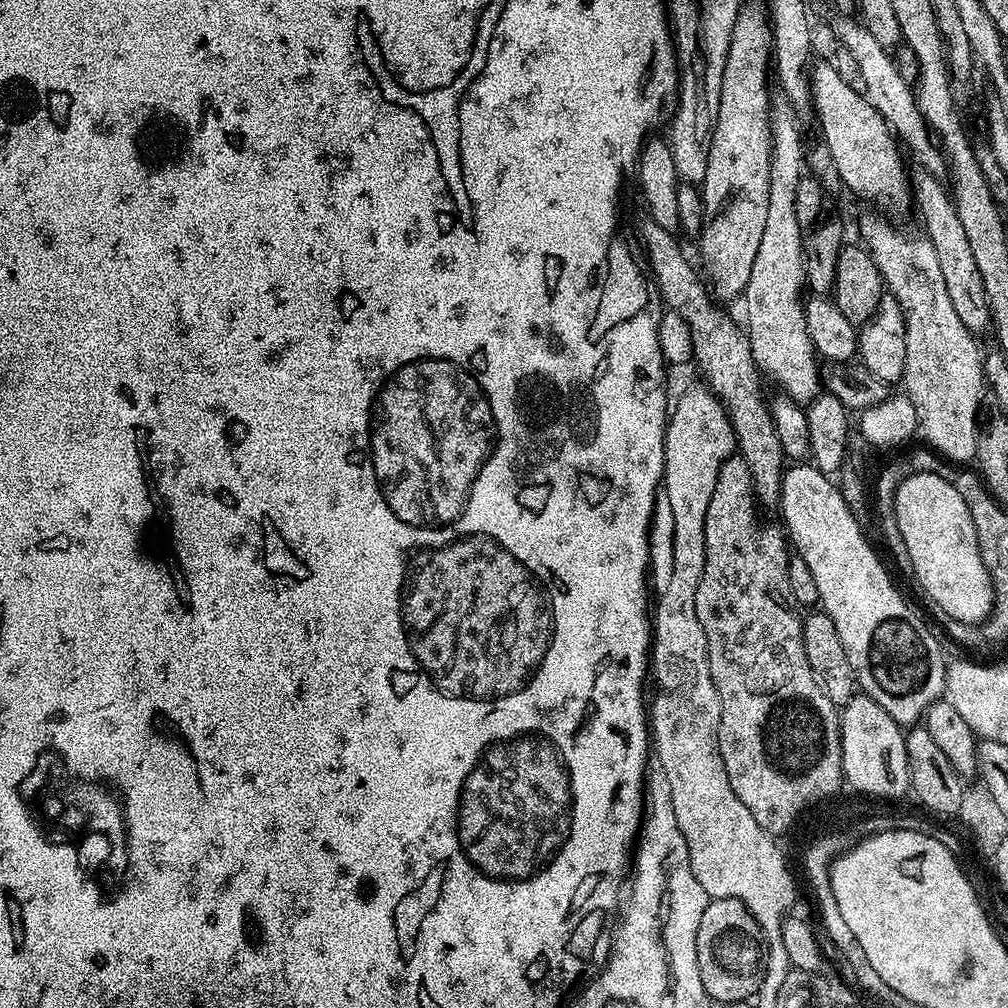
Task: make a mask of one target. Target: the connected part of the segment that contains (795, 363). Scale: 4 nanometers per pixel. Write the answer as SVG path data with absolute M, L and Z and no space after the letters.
M773 103L772 106L772 161L770 162L770 202L766 210L766 226L762 229L762 243L754 257L754 266L750 270L750 282L746 282L742 293L744 312L748 315L746 331L754 362L761 373L768 376L780 387L779 391L788 399L804 406L816 399L822 391L822 368L816 347L812 345L810 330L806 326L804 304L800 300L800 291L805 291L804 282L804 236L802 226L796 217L796 195L798 182L806 175L806 148L800 142L800 128L796 125L798 113L791 103Z

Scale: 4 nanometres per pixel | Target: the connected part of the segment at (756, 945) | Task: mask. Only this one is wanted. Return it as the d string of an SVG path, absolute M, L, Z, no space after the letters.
M709 899L706 910L702 910L702 922L698 922L696 949L698 974L702 974L702 986L709 1000L726 1006L730 1002L752 1000L760 991L760 983L764 977L766 944L758 922L740 900Z

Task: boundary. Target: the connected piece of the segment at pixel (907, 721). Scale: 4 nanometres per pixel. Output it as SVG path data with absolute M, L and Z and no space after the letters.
M808 462L793 463L785 471L784 479L780 482L780 502L778 505L778 511L784 515L784 520L782 519L783 527L786 529L786 535L795 555L801 556L806 562L806 566L810 566L810 574L814 574L814 583L818 586L818 594L820 595L819 607L834 622L834 626L838 630L838 638L842 638L842 647L846 650L846 658L850 658L850 670L856 676L859 691L863 695L869 696L874 702L878 702L878 706L882 706L882 710L886 710L886 714L890 714L890 718L894 718L896 724L901 726L915 725L923 717L925 710L934 701L941 699L945 695L944 673L946 671L946 659L944 660L944 652L940 649L935 634L928 629L927 622L904 601L904 596L896 589L895 582L888 577L883 562L876 557L875 550L868 545L868 540L864 537L865 529L855 520L854 514L850 512L846 502L843 501L839 487L833 481L831 484L828 480L831 479L825 473L819 472L815 466Z

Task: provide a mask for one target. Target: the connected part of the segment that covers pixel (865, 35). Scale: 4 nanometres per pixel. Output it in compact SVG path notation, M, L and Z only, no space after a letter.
M840 18L836 24L836 36L840 44L852 55L854 63L860 67L862 91L868 101L880 111L882 118L888 123L899 139L916 155L921 169L931 176L940 178L945 175L946 161L944 153L927 121L924 120L922 110L916 105L916 94L909 77L897 66L893 53L884 48L870 35L870 30L856 18Z

